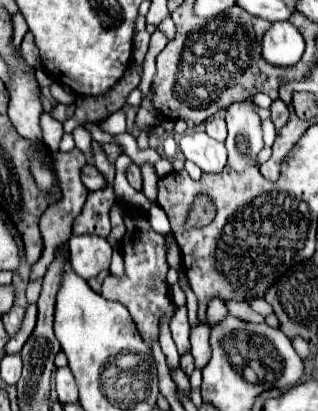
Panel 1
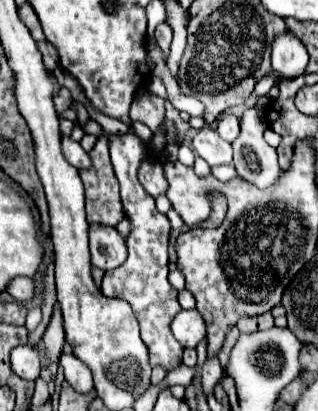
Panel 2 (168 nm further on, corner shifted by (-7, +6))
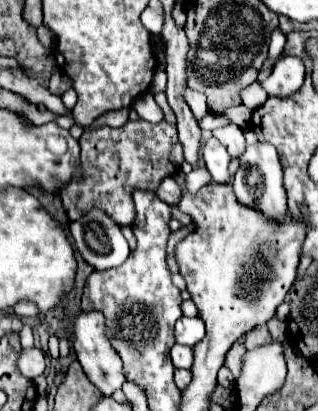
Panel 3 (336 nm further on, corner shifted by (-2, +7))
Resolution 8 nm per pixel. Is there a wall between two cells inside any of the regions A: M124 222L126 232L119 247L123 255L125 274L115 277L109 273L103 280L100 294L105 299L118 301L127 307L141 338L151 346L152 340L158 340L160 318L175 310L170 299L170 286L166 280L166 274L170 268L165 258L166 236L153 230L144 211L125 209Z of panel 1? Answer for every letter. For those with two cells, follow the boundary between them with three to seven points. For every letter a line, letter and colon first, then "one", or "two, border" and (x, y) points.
A: one

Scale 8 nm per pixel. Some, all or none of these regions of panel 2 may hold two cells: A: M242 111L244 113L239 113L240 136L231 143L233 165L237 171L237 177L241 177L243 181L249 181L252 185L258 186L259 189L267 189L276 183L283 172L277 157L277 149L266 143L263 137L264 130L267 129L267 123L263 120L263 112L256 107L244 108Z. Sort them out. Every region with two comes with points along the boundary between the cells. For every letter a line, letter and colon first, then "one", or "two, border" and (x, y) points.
A: one

